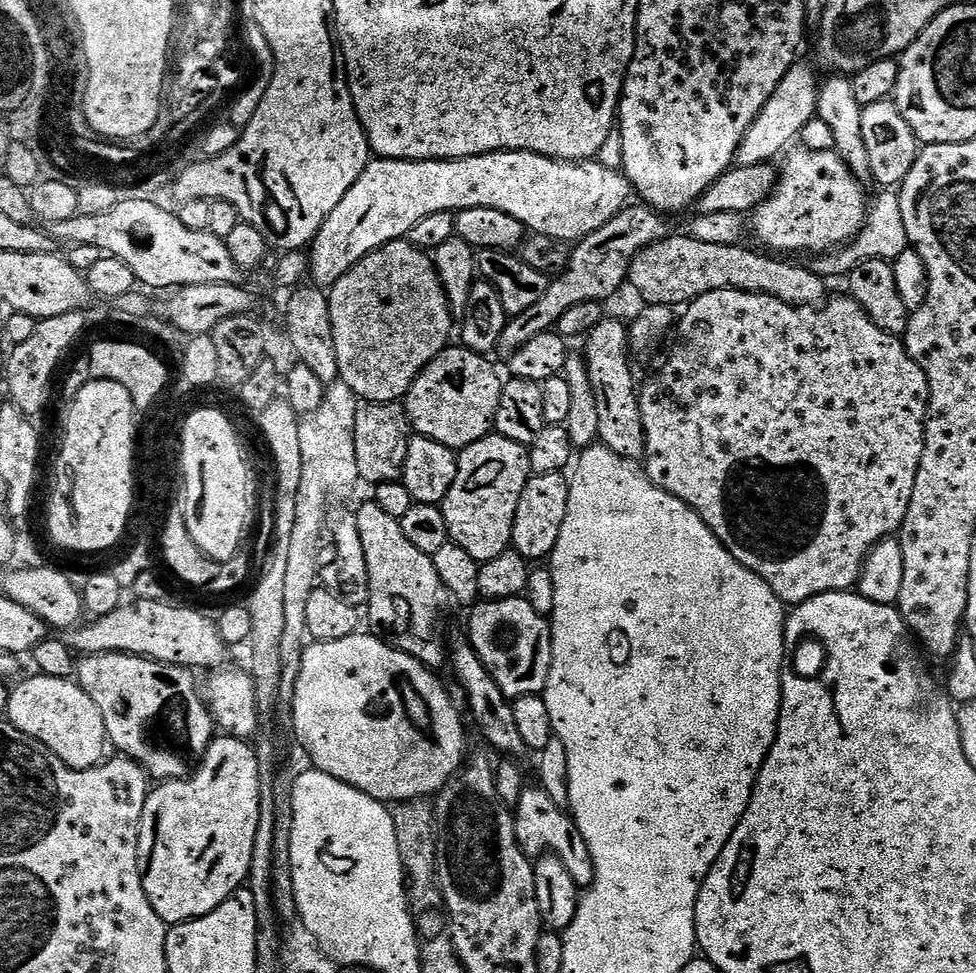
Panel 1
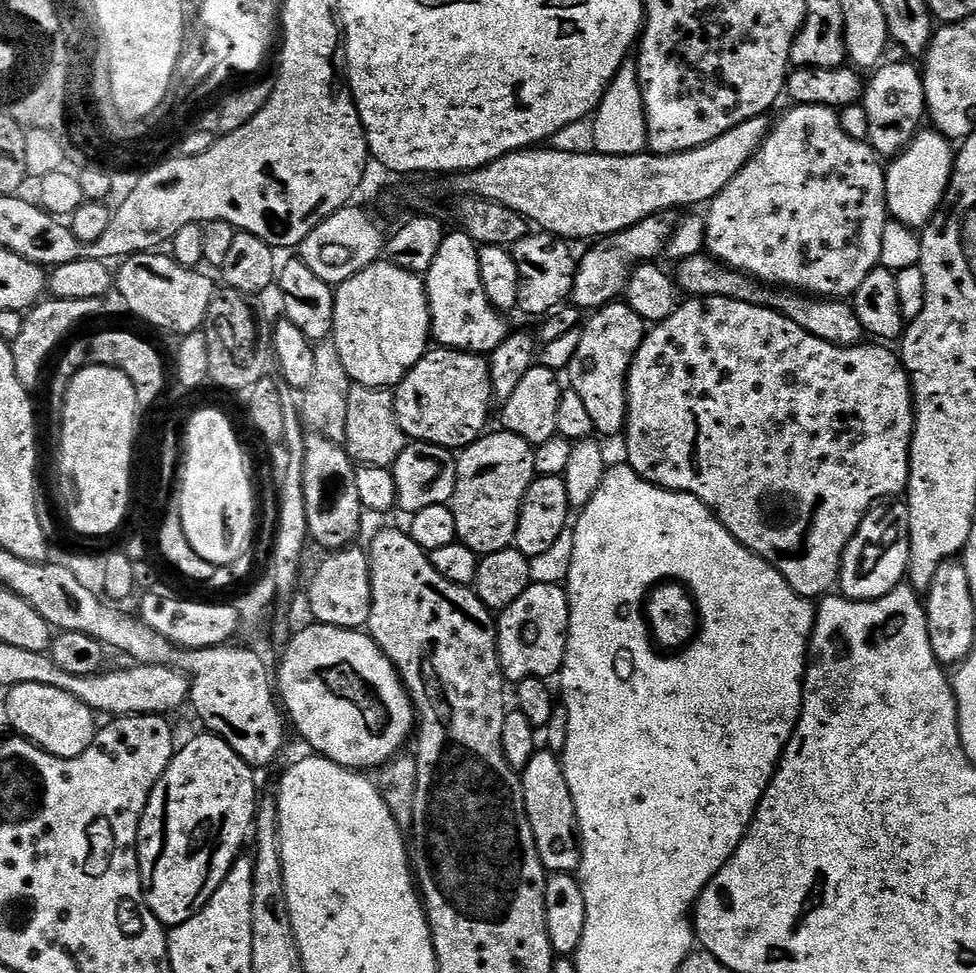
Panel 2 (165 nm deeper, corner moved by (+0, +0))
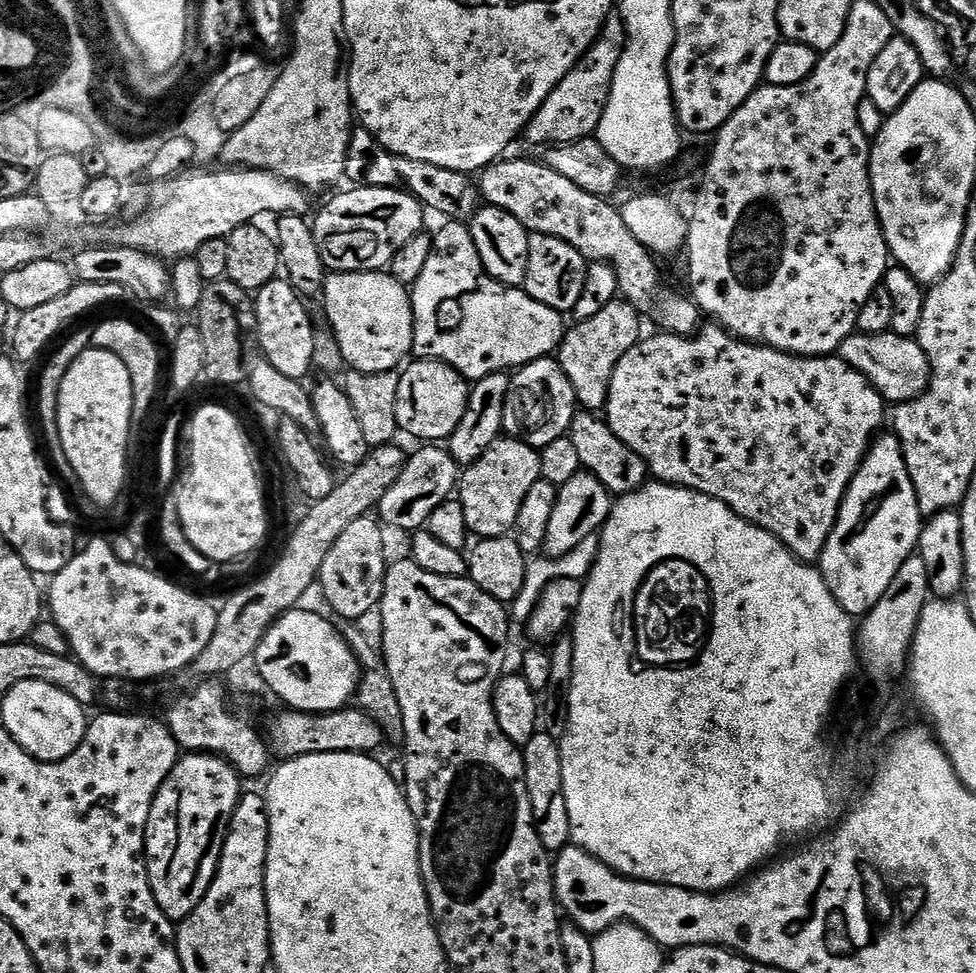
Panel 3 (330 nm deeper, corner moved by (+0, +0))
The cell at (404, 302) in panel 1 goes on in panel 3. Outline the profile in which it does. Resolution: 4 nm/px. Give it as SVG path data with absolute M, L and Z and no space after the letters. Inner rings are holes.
M387 271L333 272L323 284L323 298L322 310L332 324L338 346L342 346L344 363L349 369L358 372L395 372L409 359L416 325L412 313L412 297L405 284L398 282Z

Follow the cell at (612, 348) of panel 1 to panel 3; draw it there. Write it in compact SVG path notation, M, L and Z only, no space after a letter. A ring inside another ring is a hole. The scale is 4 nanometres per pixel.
M618 298L610 302L610 306L604 307L602 314L594 314L594 318L573 323L565 331L558 349L560 369L566 378L570 378L576 403L581 409L599 413L607 405L610 378L614 378L614 370L618 362L622 362L622 354L629 352L642 339L640 323L642 317L635 306Z

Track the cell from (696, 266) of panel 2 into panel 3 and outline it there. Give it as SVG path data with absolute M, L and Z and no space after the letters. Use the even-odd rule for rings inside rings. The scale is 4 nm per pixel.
M891 330L882 334L855 331L850 338L842 342L838 355L854 370L862 373L885 401L892 403L893 400L893 405L907 404L908 401L918 398L928 386L928 359L920 343L913 337L899 336Z

